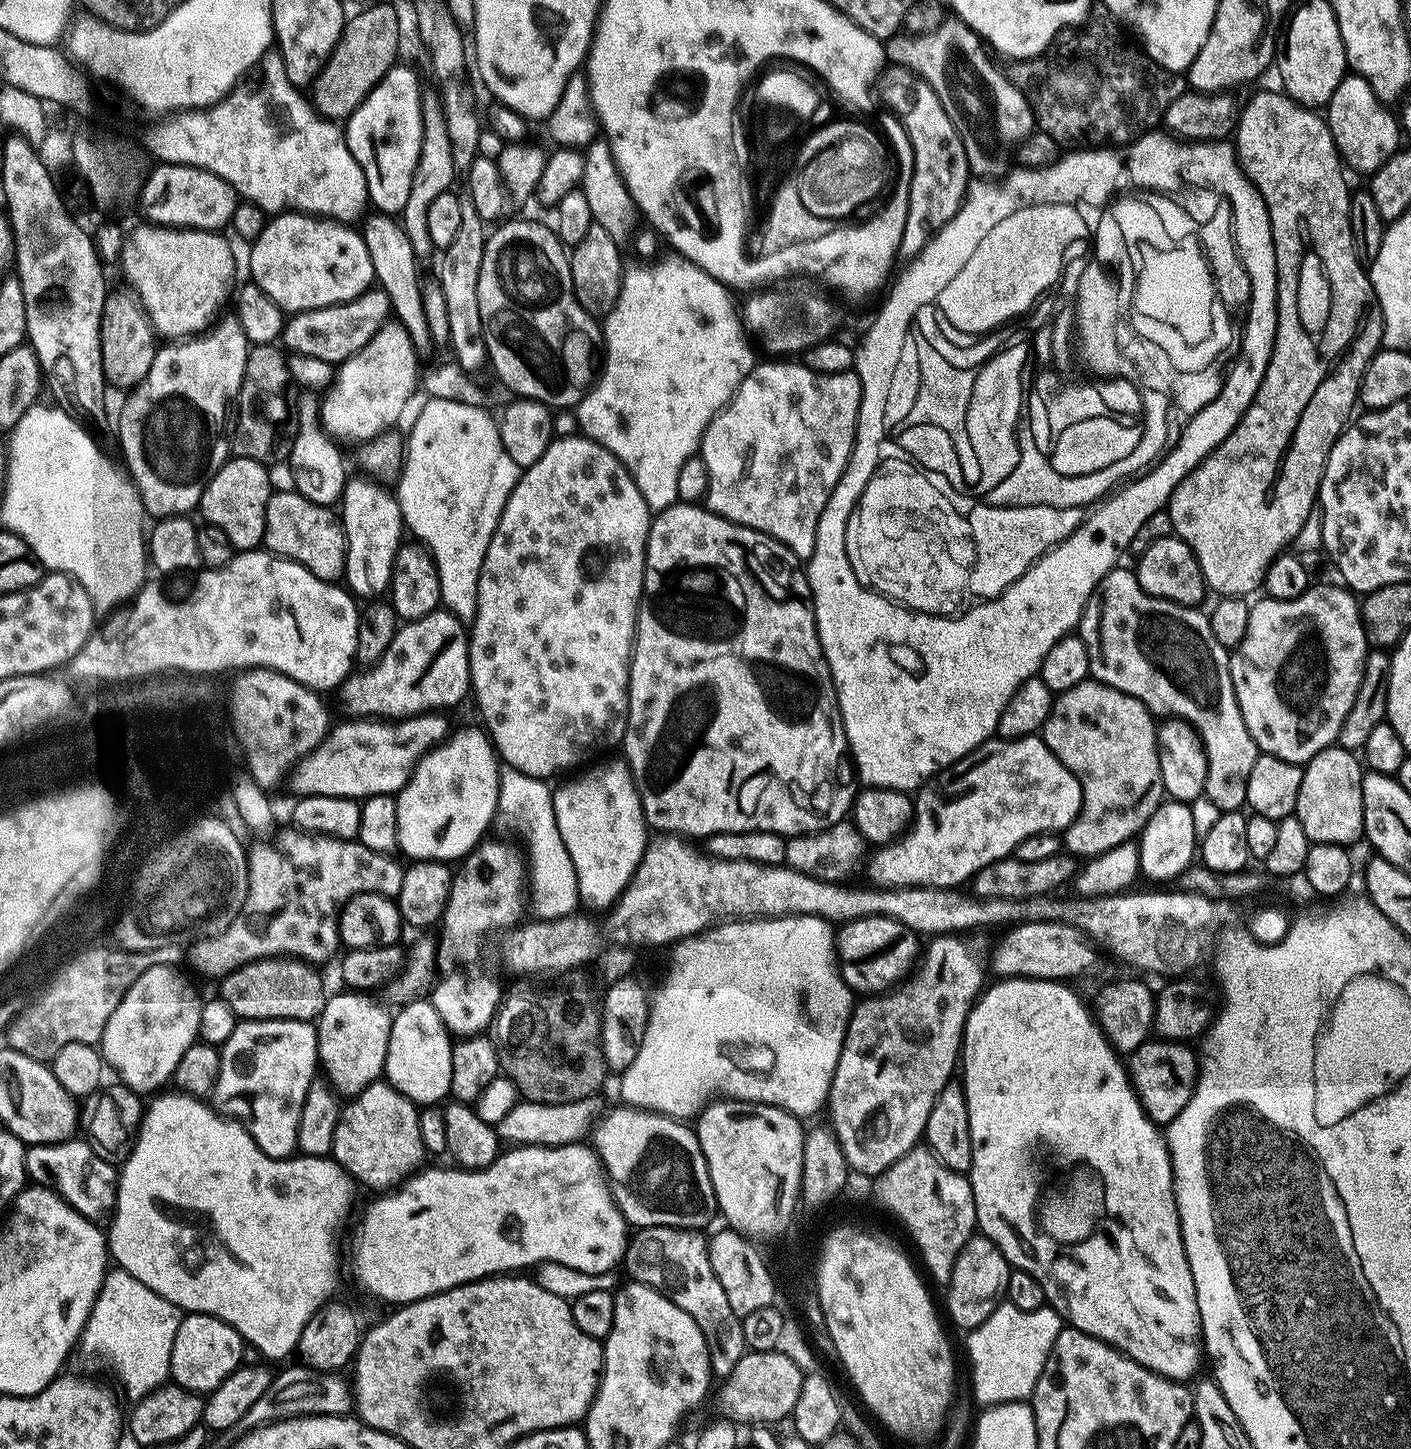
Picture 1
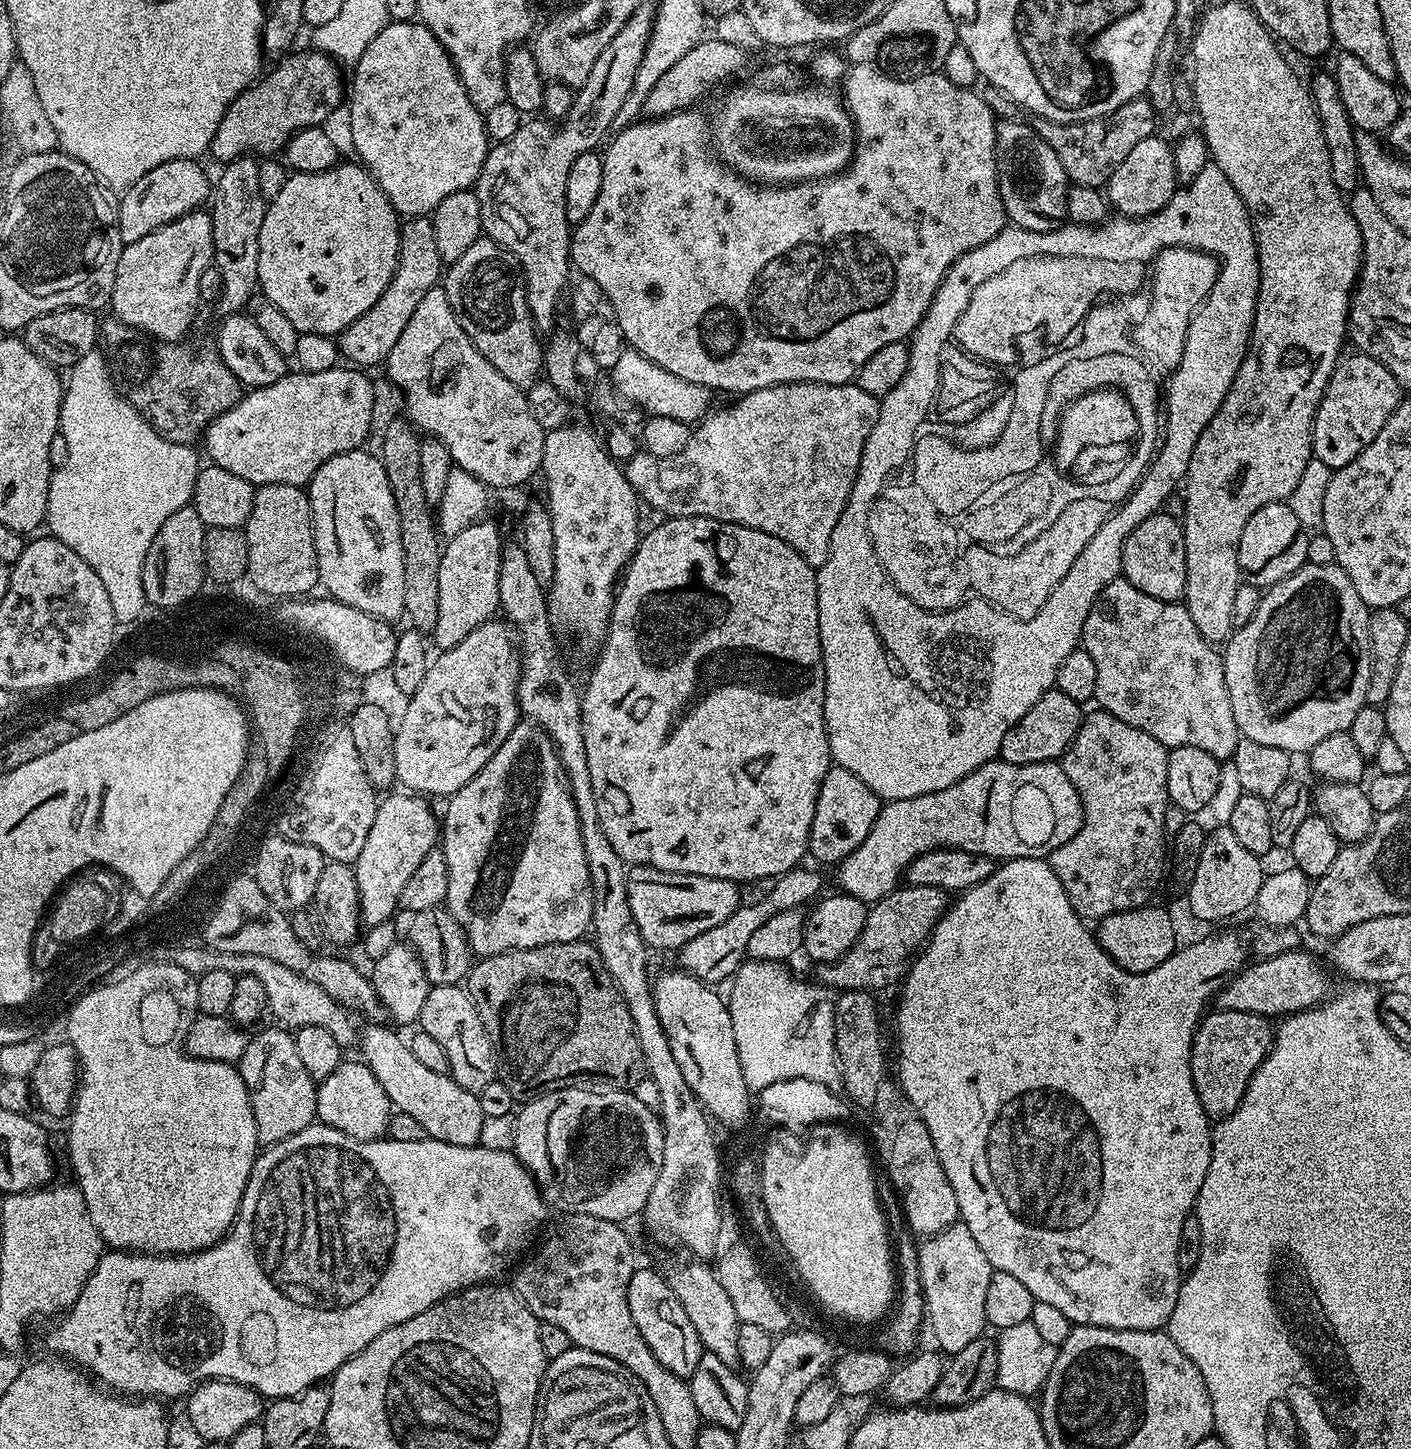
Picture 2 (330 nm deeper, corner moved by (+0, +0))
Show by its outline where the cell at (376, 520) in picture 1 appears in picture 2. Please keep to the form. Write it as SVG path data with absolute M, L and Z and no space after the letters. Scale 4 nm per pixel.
M364 451L343 452L330 458L306 486L312 507L312 533L316 543L320 584L328 587L327 595L331 599L354 606L354 610L362 610L379 620L396 622L405 615L405 575L398 510L395 509L390 481L379 455L372 453L371 456Z

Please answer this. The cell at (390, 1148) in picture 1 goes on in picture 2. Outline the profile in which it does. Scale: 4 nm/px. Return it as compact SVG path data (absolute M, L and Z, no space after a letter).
M341 1062L326 1079L319 1081L316 1089L316 1114L319 1123L329 1124L355 1140L379 1140L387 1133L388 1123L393 1114L390 1098L378 1083L378 1078L368 1069L367 1064Z

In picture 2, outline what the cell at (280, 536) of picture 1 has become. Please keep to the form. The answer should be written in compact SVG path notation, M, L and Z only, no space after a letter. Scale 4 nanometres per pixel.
M262 484L256 488L254 506L250 510L250 518L242 529L246 538L248 551L248 571L246 573L258 586L265 597L304 598L312 587L320 584L320 571L316 557L316 543L312 533L312 507L308 501L308 493L301 486L289 484Z

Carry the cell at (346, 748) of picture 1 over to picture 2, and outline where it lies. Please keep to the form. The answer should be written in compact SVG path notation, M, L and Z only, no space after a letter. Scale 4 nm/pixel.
M503 619L487 620L478 630L470 630L458 646L443 649L440 657L433 659L426 670L426 678L422 678L422 686L412 696L407 697L404 713L394 728L394 762L396 763L396 779L409 793L419 794L424 798L452 796L510 738L521 719L520 703L516 697L520 681L520 653L514 633Z

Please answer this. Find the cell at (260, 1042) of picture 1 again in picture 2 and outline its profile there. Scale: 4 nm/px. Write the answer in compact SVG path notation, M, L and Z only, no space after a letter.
M283 1026L275 1027L261 1027L261 1032L249 1039L238 1062L238 1071L244 1088L248 1091L254 1114L256 1142L260 1146L282 1142L306 1130L317 1119L317 1081L312 1080L310 1074L306 1074L306 1065L298 1054L295 1035Z

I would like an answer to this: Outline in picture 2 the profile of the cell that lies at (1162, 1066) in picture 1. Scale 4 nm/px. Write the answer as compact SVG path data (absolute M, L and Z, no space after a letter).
M1212 1010L1196 1027L1192 1039L1190 1070L1194 1078L1194 1090L1198 1090L1198 1102L1206 1110L1209 1121L1225 1120L1242 1102L1250 1078L1272 1049L1274 1028L1269 1017L1239 1012L1238 1010Z

